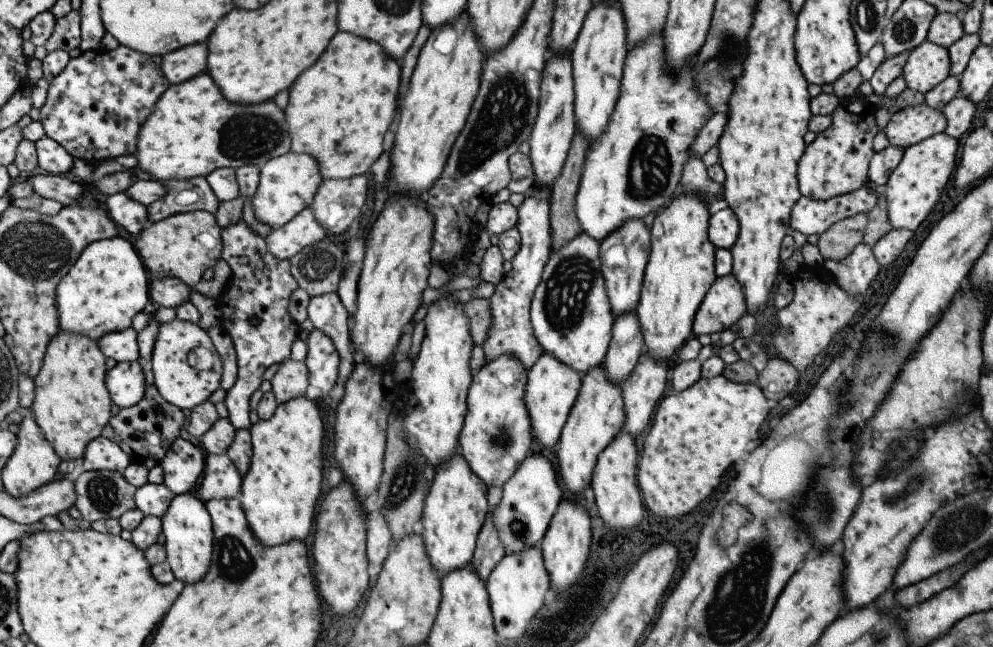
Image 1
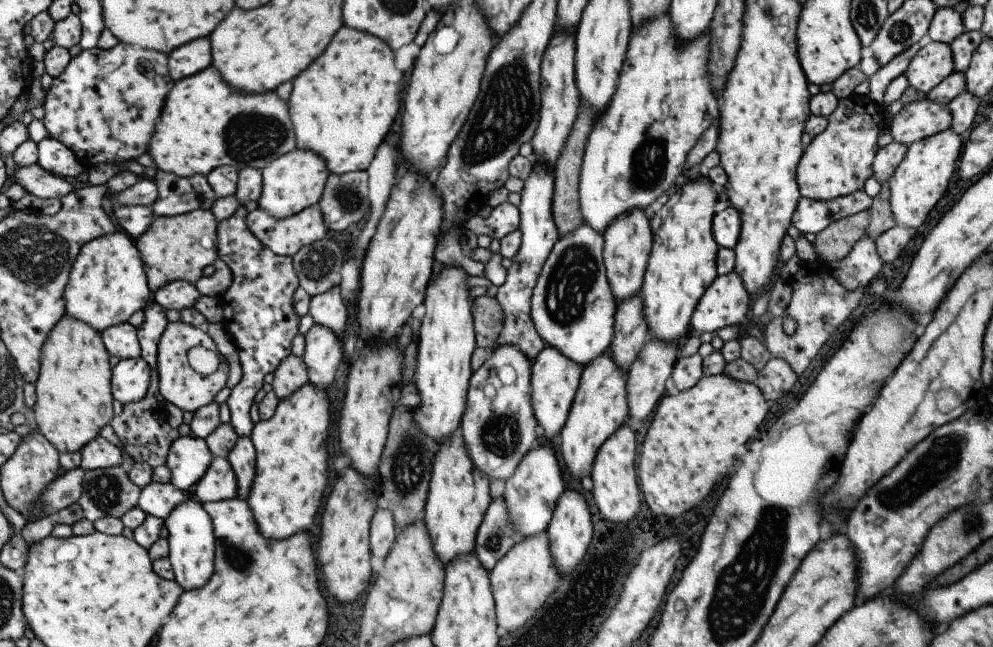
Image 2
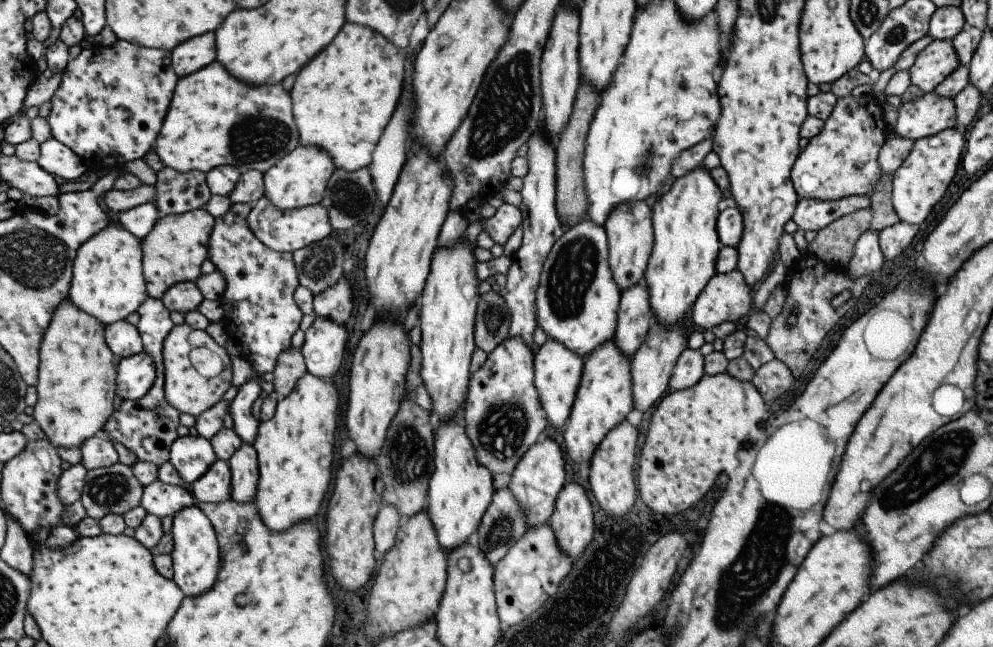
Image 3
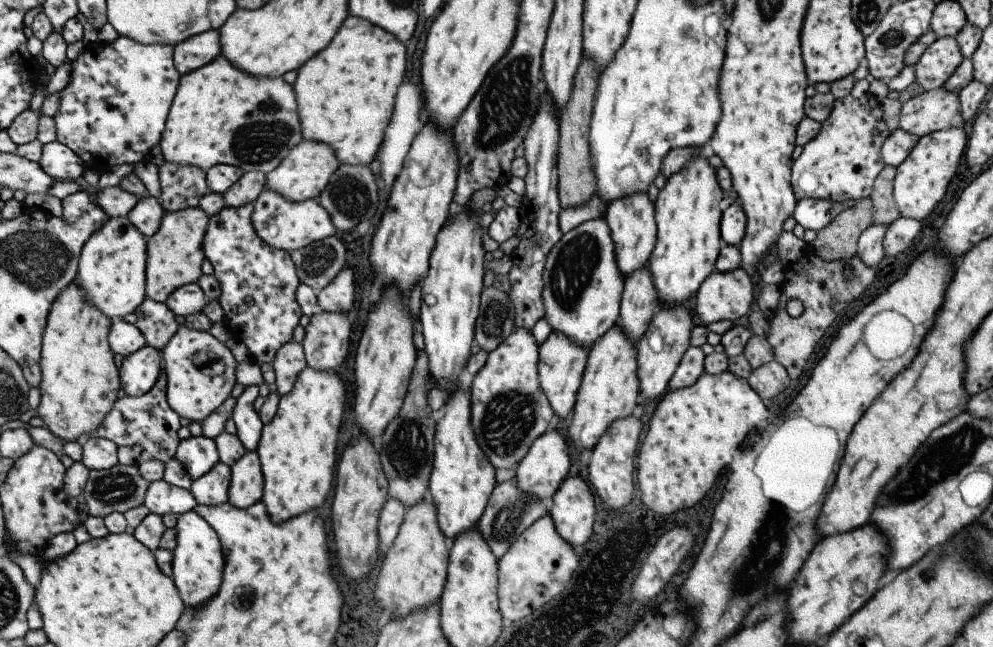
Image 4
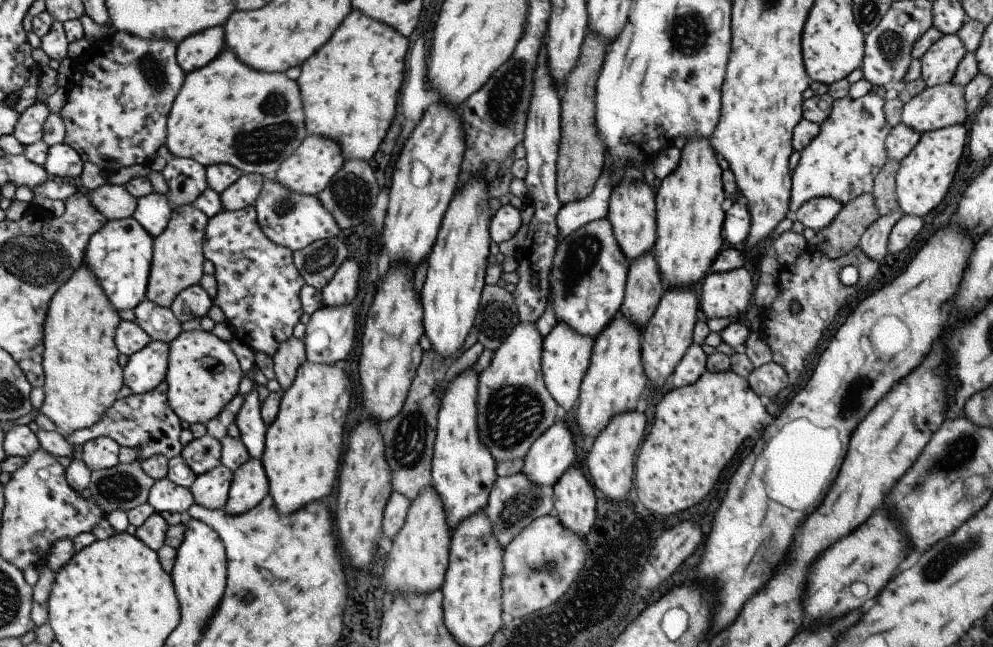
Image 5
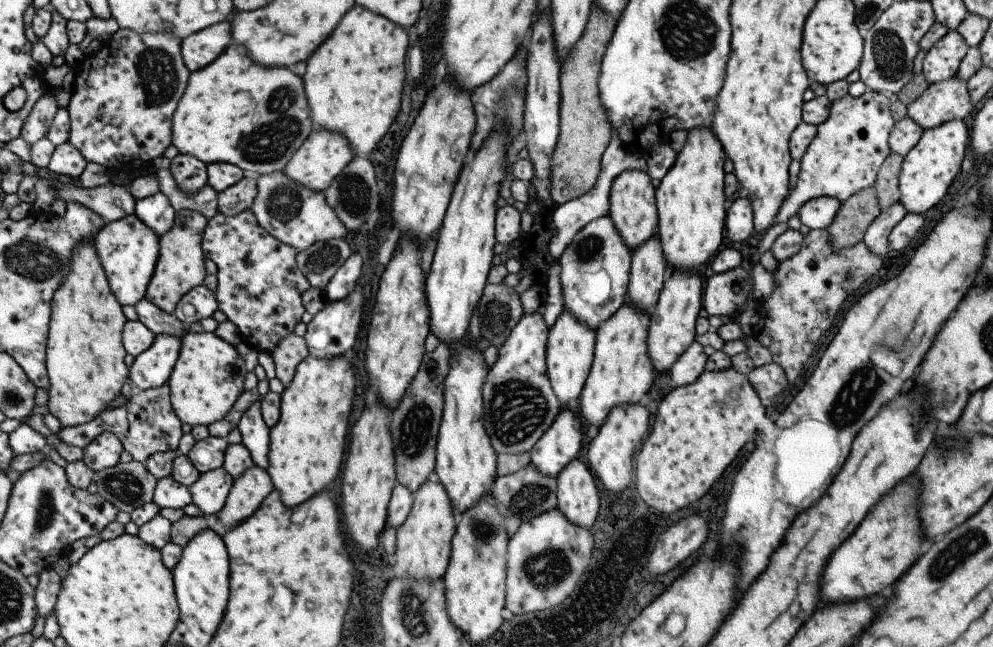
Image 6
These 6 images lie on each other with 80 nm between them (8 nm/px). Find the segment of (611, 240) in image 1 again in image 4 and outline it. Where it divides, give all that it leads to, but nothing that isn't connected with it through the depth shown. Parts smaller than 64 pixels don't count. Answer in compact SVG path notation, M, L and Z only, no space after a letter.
M636 192L631 196L622 196L610 200L606 204L603 219L609 227L610 237L614 244L616 263L623 278L631 271L645 266L656 239L654 203L649 200L647 193Z

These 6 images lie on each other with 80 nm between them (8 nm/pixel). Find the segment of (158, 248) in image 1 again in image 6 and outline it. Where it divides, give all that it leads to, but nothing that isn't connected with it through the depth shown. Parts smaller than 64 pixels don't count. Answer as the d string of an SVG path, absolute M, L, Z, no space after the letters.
M178 209L171 228L158 237L159 244L158 260L155 260L155 269L149 280L144 300L150 301L159 310L172 314L179 298L189 292L191 288L201 285L205 278L204 255L200 248L202 235L208 223L208 219L201 214L188 210Z

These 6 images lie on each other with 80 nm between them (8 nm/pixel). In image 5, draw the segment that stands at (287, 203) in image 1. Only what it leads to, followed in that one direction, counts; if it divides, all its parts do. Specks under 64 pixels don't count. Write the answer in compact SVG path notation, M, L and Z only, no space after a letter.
M307 135L271 177L283 187L289 188L290 191L317 196L343 163L344 156L340 151L340 146L333 139L319 135Z

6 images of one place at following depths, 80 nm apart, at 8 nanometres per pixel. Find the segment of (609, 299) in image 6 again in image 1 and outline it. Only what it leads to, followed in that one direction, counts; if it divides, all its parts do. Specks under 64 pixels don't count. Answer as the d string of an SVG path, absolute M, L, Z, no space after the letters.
M580 231L563 247L551 250L530 302L530 323L535 340L546 353L581 375L602 364L615 317L601 274L599 243Z

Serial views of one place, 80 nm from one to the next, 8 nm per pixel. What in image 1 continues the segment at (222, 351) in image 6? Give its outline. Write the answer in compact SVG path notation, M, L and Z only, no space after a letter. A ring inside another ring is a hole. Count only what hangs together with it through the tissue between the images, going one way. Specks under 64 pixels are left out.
M177 318L168 323L161 323L151 351L151 362L155 390L165 403L181 410L191 410L199 403L207 401L211 393L219 387L222 373L220 356L216 353L209 335L196 324L183 322ZM195 347L205 347L213 353L213 366L208 371L198 371L187 364L186 354Z

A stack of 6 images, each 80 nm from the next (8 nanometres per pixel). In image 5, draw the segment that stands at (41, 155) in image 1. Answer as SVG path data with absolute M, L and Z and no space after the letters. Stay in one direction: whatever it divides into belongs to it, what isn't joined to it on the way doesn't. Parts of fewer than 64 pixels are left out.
M63 142L50 148L48 161L44 166L51 176L75 179L82 174L82 157L67 143Z

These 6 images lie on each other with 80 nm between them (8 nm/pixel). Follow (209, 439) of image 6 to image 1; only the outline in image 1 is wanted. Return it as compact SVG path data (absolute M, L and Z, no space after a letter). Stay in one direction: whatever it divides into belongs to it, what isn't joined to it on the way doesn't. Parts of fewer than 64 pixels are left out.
M178 436L160 460L164 478L162 483L176 495L189 493L202 475L205 456L201 445L193 445Z

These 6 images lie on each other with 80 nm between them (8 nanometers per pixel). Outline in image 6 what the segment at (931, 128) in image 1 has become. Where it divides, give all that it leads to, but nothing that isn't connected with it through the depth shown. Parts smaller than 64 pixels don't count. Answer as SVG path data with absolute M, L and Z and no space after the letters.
M959 77L931 83L909 106L906 114L923 129L930 129L951 119L962 119L973 108L964 80Z

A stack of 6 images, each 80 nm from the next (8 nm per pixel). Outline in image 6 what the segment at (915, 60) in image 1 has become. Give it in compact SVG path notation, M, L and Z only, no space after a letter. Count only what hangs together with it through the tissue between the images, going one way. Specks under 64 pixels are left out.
M948 30L945 36L932 44L923 59L921 71L928 84L955 77L967 49L967 43L957 31Z

